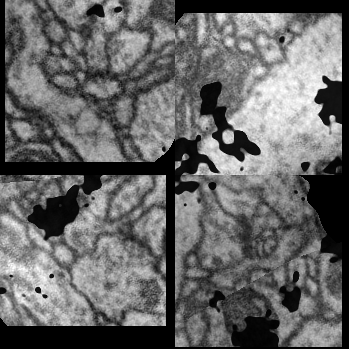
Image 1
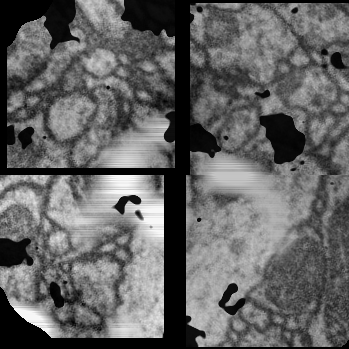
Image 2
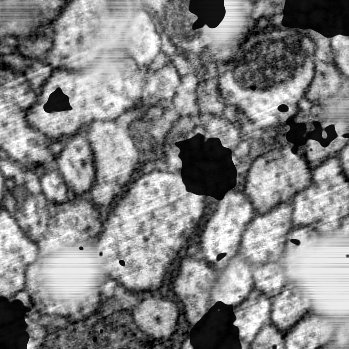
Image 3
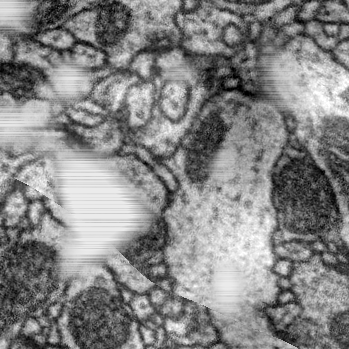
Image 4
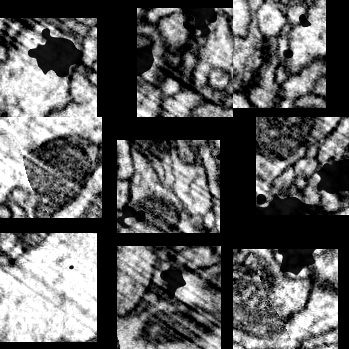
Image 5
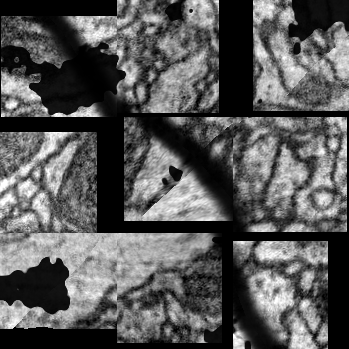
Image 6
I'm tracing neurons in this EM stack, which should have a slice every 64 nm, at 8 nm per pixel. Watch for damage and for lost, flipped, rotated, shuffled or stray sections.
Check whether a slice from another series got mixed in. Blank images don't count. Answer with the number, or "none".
3

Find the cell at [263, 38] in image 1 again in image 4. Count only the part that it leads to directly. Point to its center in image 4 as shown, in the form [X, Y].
[296, 250]

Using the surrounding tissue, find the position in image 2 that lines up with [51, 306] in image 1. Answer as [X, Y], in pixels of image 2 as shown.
[313, 8]

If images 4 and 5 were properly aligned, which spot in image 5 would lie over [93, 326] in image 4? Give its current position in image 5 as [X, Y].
[272, 125]

